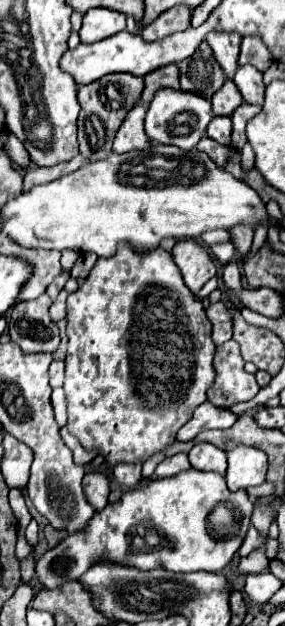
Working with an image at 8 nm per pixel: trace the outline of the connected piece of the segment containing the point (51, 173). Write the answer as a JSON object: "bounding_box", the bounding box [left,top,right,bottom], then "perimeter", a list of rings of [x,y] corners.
{"bounding_box":[25,154,85,190],"perimeter":[[[79,154],[75,156],[71,162],[63,162],[63,164],[57,164],[57,166],[49,166],[49,168],[37,168],[37,166],[31,166],[25,174],[25,190],[31,190],[33,186],[37,184],[47,184],[47,182],[53,182],[77,168],[81,168],[85,164],[85,158]]]}

